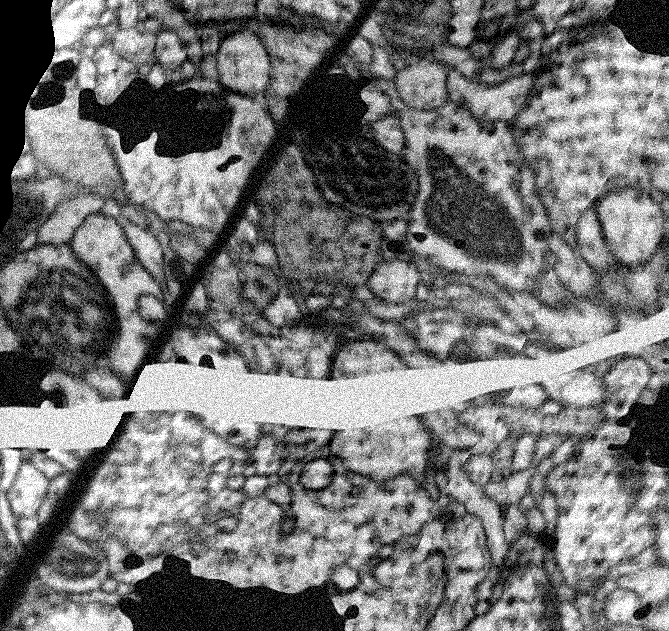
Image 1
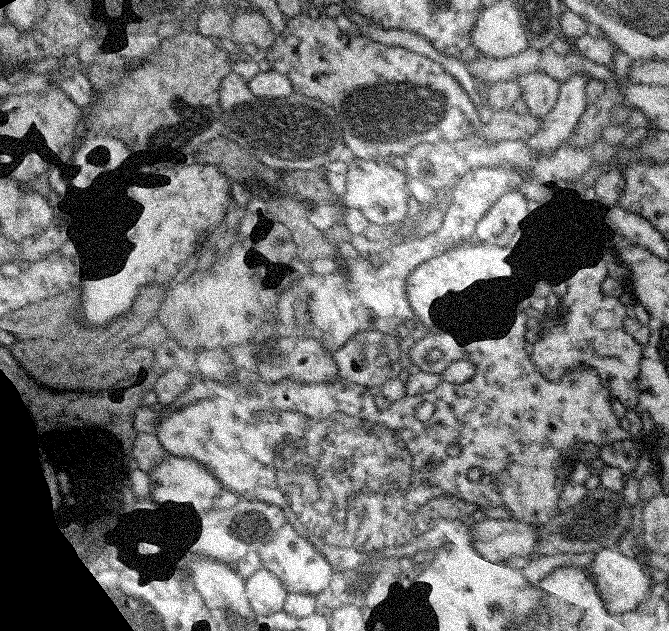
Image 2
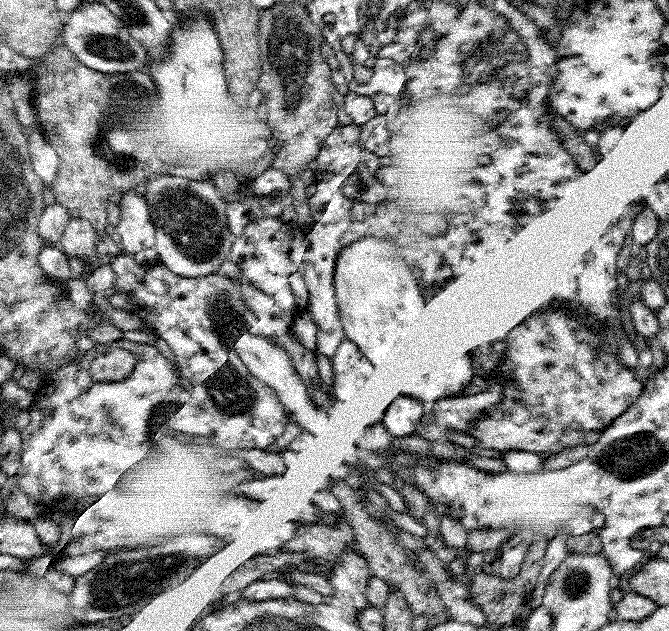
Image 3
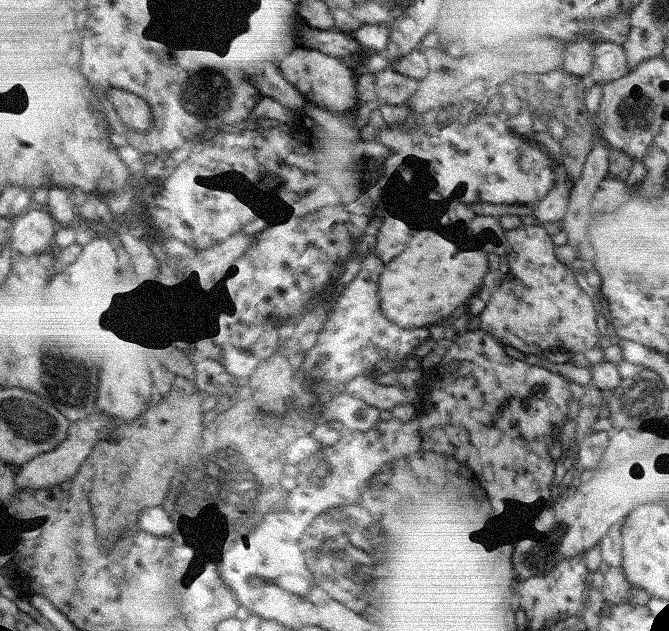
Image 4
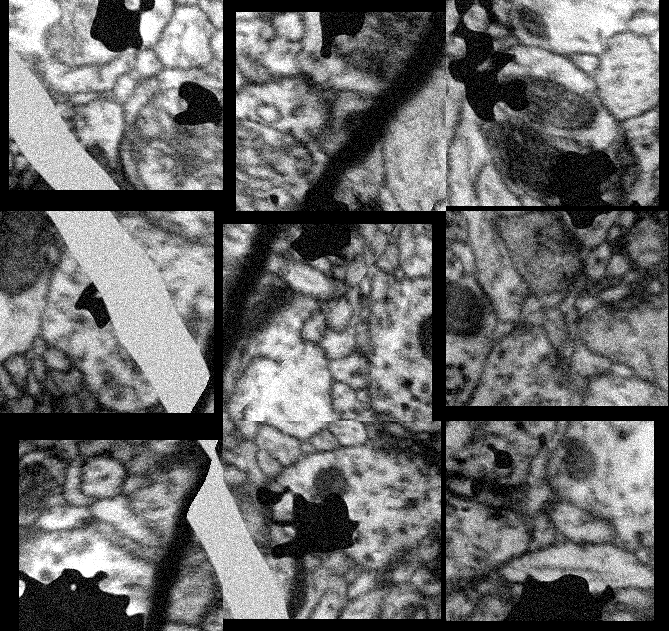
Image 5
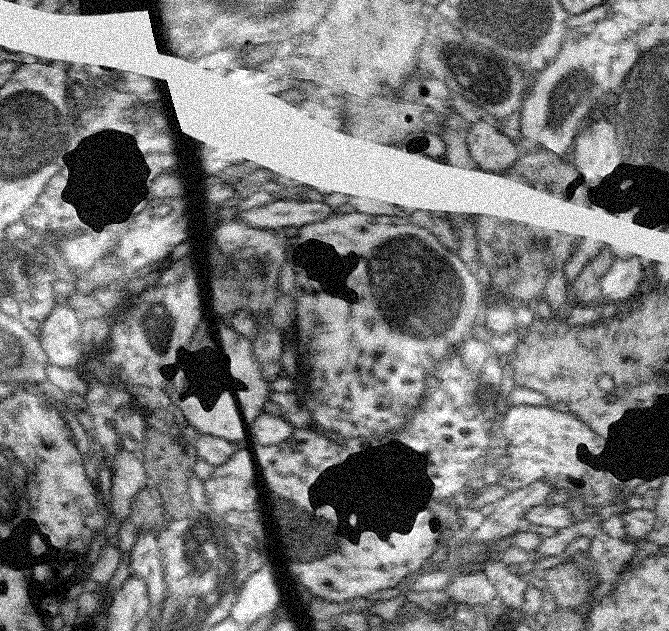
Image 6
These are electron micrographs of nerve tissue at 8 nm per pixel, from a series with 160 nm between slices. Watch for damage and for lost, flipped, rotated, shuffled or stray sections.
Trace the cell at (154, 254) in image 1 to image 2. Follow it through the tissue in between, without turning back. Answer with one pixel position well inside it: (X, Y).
(169, 385)

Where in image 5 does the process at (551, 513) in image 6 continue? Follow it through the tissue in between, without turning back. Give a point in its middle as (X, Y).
(576, 525)

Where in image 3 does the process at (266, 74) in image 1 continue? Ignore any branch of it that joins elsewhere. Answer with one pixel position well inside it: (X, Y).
(98, 40)

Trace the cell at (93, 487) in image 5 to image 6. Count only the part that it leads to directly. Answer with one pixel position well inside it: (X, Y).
(62, 336)

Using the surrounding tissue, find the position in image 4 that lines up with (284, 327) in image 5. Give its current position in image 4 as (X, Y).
(385, 340)

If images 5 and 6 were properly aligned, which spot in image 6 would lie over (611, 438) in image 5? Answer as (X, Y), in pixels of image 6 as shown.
(545, 454)

